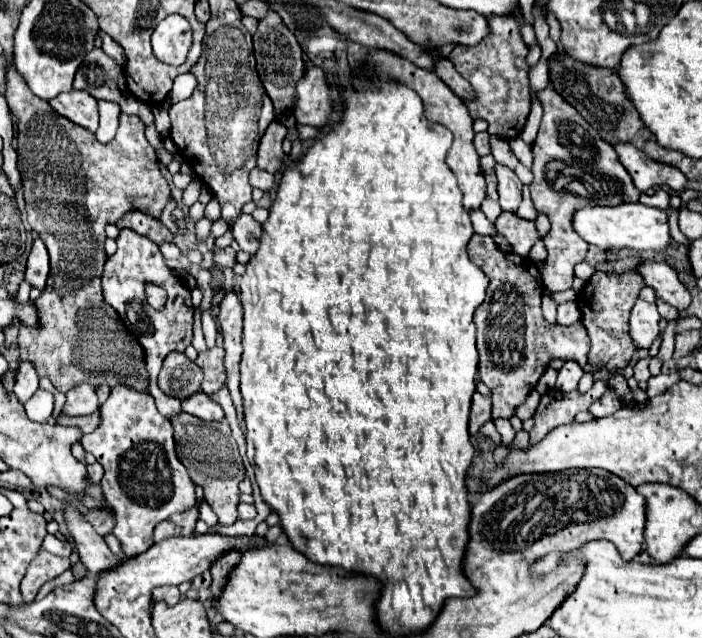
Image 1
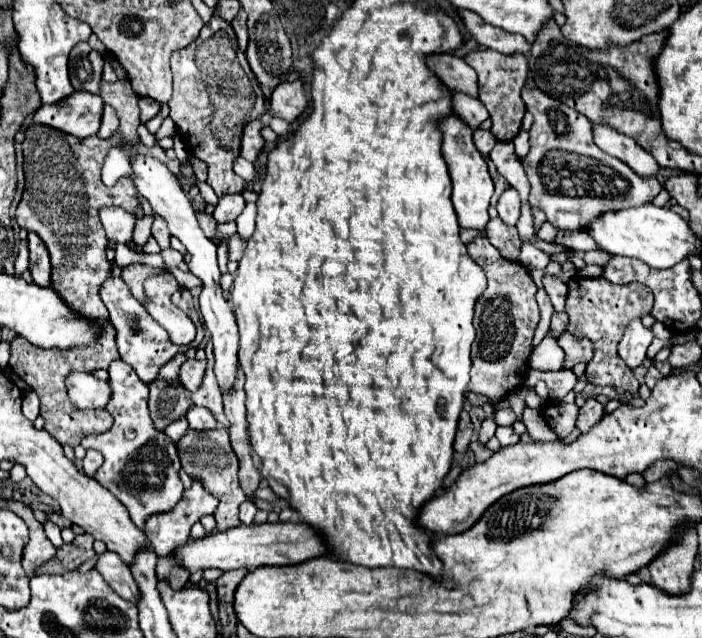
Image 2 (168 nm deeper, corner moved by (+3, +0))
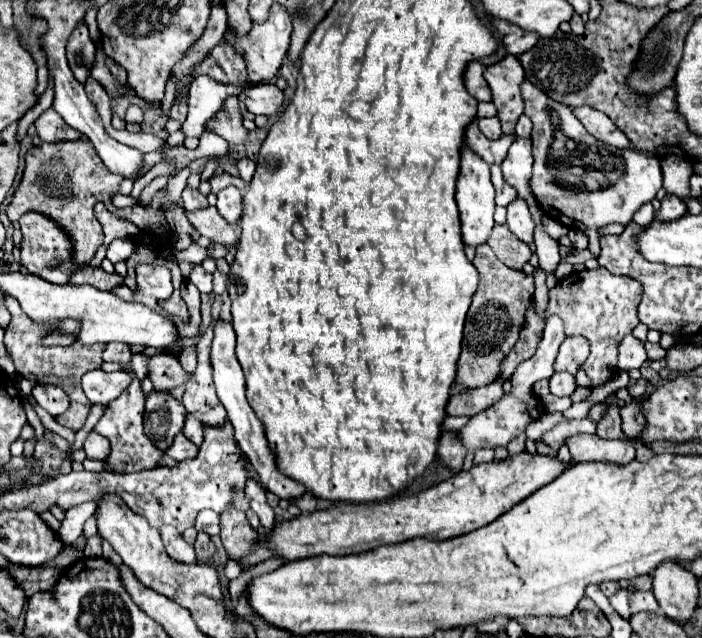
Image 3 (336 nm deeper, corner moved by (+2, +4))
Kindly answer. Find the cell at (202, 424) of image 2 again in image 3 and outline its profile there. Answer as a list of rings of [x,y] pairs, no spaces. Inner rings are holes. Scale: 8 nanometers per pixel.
[[[188,416],[186,418],[186,424],[184,424],[184,430],[182,432],[196,446],[200,446],[202,440],[204,440],[204,424],[200,420],[196,420],[194,416]]]

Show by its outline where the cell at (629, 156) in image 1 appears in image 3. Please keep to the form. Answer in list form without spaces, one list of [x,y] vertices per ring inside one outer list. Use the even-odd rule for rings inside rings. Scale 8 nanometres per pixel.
[[[580,106],[574,108],[574,116],[584,124],[584,128],[598,140],[614,146],[614,148],[628,148],[630,140],[626,138],[626,134],[622,130],[616,128],[616,124],[602,112],[588,108],[588,106]]]

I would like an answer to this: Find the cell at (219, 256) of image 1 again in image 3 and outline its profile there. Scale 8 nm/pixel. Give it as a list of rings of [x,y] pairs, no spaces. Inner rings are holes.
[[[186,186],[184,192],[182,192],[182,204],[186,210],[198,210],[198,208],[206,208],[208,202],[206,202],[206,196],[202,196],[196,188],[190,188]]]

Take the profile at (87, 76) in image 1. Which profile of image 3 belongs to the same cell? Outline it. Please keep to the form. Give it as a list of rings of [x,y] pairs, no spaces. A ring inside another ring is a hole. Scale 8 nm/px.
[[[86,22],[78,24],[66,44],[68,48],[68,64],[70,64],[70,70],[74,72],[76,80],[78,82],[86,82],[88,74],[90,74],[90,68],[94,64],[94,42],[90,40],[90,34],[88,34],[88,26]]]

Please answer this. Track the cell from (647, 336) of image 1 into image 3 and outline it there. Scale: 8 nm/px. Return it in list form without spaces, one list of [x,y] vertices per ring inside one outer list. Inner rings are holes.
[[[632,334],[624,336],[618,348],[618,370],[632,370],[640,368],[646,360],[646,350],[644,344],[638,342]]]

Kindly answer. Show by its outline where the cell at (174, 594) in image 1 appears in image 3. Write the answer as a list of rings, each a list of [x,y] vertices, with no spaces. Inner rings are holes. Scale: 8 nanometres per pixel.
[[[164,526],[164,528],[160,528],[160,536],[162,536],[162,542],[164,542],[164,546],[166,546],[166,552],[168,552],[174,560],[184,562],[184,564],[194,564],[194,562],[196,562],[194,546],[186,544],[184,538],[180,536],[180,532],[176,532],[176,528]]]

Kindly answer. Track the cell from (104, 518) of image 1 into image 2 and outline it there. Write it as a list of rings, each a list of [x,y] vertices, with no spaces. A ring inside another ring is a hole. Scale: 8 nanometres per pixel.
[[[87,532],[81,536],[75,536],[75,540],[69,546],[61,546],[57,550],[57,556],[53,560],[49,560],[45,566],[41,566],[37,570],[37,574],[65,574],[65,572],[75,570],[85,560],[95,556],[93,542],[95,542],[95,538]]]

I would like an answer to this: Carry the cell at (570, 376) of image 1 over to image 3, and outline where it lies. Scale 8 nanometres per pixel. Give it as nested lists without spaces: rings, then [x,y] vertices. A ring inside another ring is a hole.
[[[556,372],[550,378],[550,392],[556,396],[572,396],[572,392],[576,390],[576,382],[570,374],[566,372]]]

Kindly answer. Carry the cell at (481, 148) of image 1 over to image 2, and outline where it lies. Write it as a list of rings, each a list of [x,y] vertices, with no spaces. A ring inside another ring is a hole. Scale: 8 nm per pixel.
[[[481,128],[475,130],[473,138],[475,138],[475,146],[477,146],[477,150],[479,150],[483,156],[487,156],[487,154],[491,152],[491,148],[497,144],[495,136],[493,136],[491,132],[487,132],[487,130],[481,130]]]

